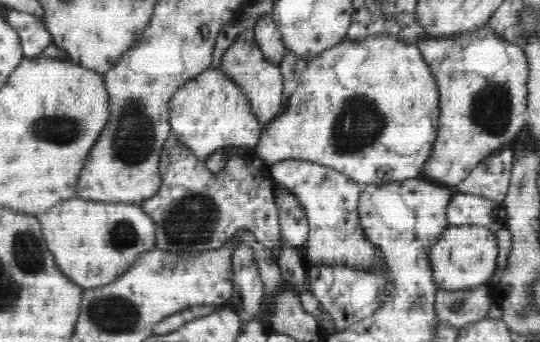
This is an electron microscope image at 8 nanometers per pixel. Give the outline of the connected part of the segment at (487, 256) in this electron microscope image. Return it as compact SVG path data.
M449 225L432 245L429 260L437 290L460 291L487 285L496 272L498 257L496 234L479 225Z

